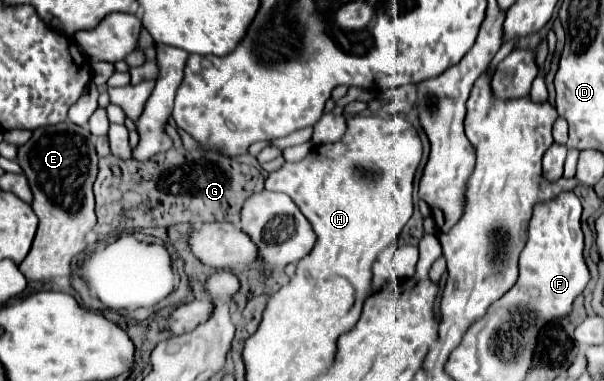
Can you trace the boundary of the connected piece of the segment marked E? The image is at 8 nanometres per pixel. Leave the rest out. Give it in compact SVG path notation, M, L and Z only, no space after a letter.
M69 121L39 127L31 139L19 147L19 165L23 167L33 191L33 211L39 217L39 229L33 247L19 265L27 281L47 281L53 277L71 277L71 259L87 251L87 233L97 223L93 183L97 179L97 153L93 135Z

